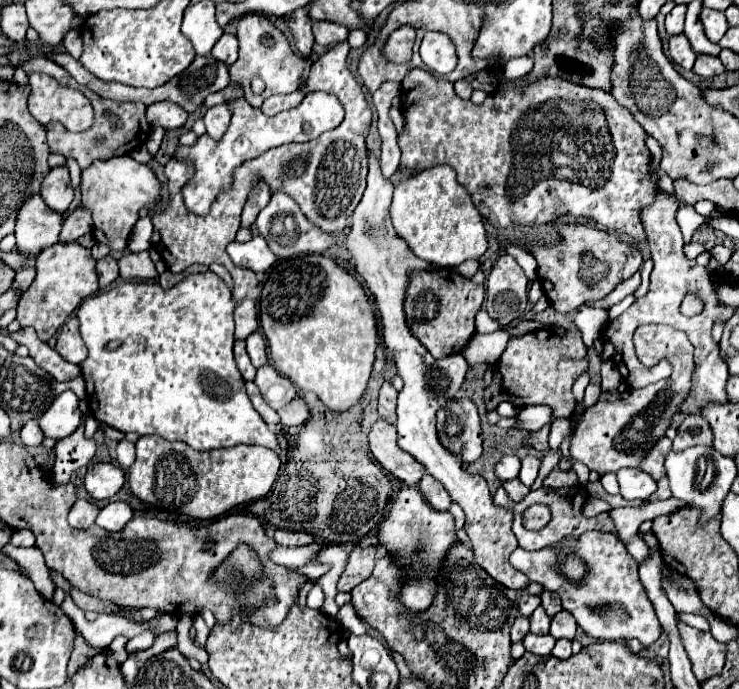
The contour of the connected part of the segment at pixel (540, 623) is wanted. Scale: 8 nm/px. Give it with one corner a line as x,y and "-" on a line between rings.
537,607
529,619
531,619
531,633
535,633
535,635
547,635
549,633
551,617
541,607

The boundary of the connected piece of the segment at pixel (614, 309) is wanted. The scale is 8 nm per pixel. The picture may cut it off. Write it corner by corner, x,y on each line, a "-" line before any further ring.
629,295
619,303
613,305
609,309
609,321
617,319
617,317
619,317
619,315
621,315
624,311
626,311
634,303
635,300
636,298
633,295

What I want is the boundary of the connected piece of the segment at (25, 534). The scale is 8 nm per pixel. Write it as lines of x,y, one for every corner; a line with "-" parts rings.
21,529
21,531
13,531
9,543
11,545
17,545
17,547
33,547
35,545
35,537
33,537
31,531

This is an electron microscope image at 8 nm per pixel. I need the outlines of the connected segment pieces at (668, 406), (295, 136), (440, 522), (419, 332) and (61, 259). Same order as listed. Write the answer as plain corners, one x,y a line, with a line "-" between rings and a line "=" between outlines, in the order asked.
641,325
634,333
633,342
644,366
651,367
665,358
673,365
673,373
663,381
657,381
643,389
625,391
623,395
601,393
599,401
593,407
585,409
571,435
569,453
573,461
581,461
591,471
597,471
601,475
617,473
623,467
639,467
651,447
669,429
673,415
687,399
691,387
695,369
693,345
683,331
675,331
667,325
=
323,91
307,93
297,107
289,111
281,111
272,117
265,115
261,109
251,107
245,101
245,97
231,99
227,101
227,105
231,109
231,123
227,133
219,141
215,141
205,133
193,145
179,145
173,155
177,161
185,161
185,163
191,161
191,165
195,167
193,177
181,189
185,207
195,215
209,213
217,193
223,193
233,185
233,173
237,167
241,167
241,163
251,161
283,143
317,139
321,133
337,127
343,121
343,107
339,105
339,100
336,96
=
403,487
391,507
389,517
379,525
379,541
387,547
387,551
397,555
399,567
407,567
409,583
401,591
401,601
411,611
425,611
435,595
435,577
443,553
447,553
447,549
457,541
451,513
429,507
417,487
=
441,267
427,273
413,273
411,287
407,289
407,323
415,337
439,359
465,349
475,333
475,313
483,303
483,285
475,285
453,267
=
55,243
47,247
35,263
37,275
31,287
23,293
17,309
17,321
21,327
33,327
39,339
49,341
55,331
67,321
67,317
81,305
83,299
97,293
95,259
89,249
75,243

